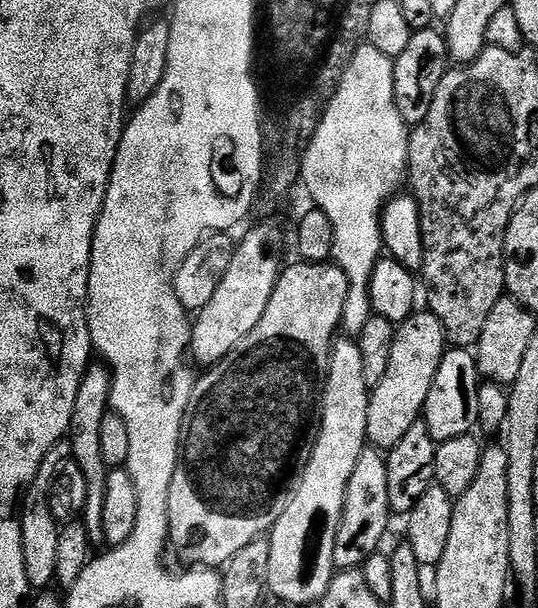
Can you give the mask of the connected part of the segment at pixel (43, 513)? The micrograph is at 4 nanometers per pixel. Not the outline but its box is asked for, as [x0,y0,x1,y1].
[20,438,72,591]

